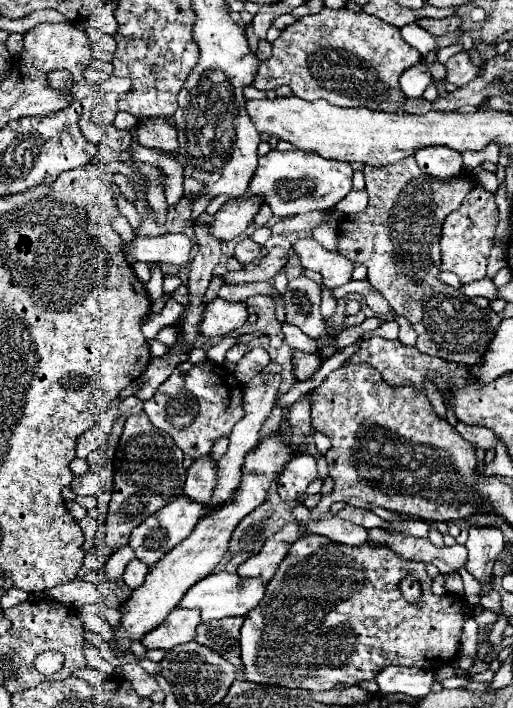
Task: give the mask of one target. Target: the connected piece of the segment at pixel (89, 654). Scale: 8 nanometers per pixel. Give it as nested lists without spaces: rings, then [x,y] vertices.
[[[86,641],[84,644],[84,655],[91,668],[108,676],[114,675],[114,667],[100,656],[97,649],[92,648],[92,646],[88,646]]]

